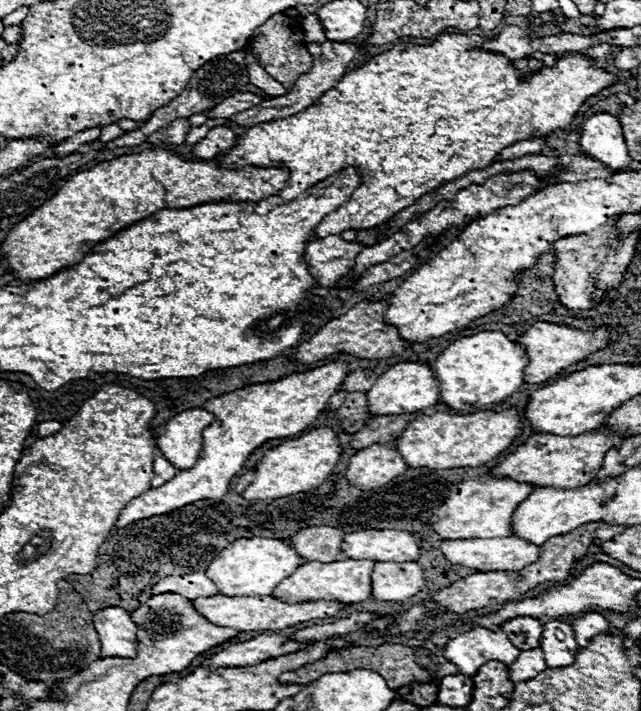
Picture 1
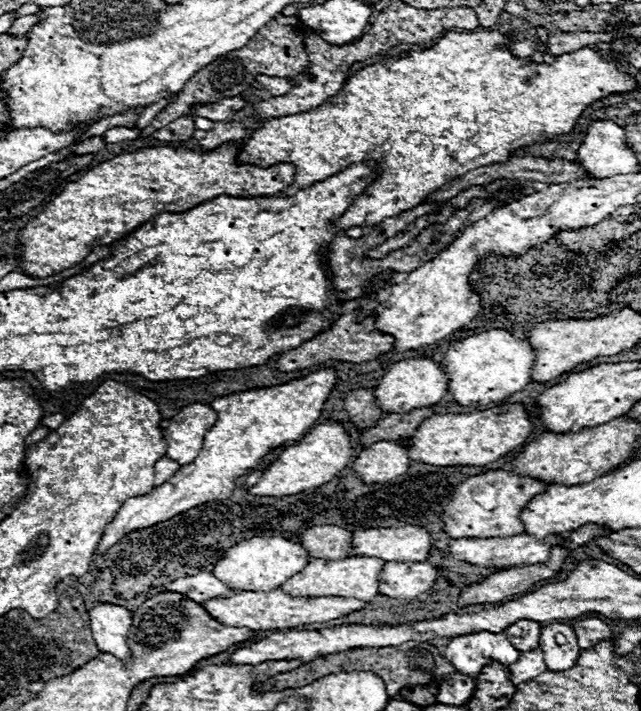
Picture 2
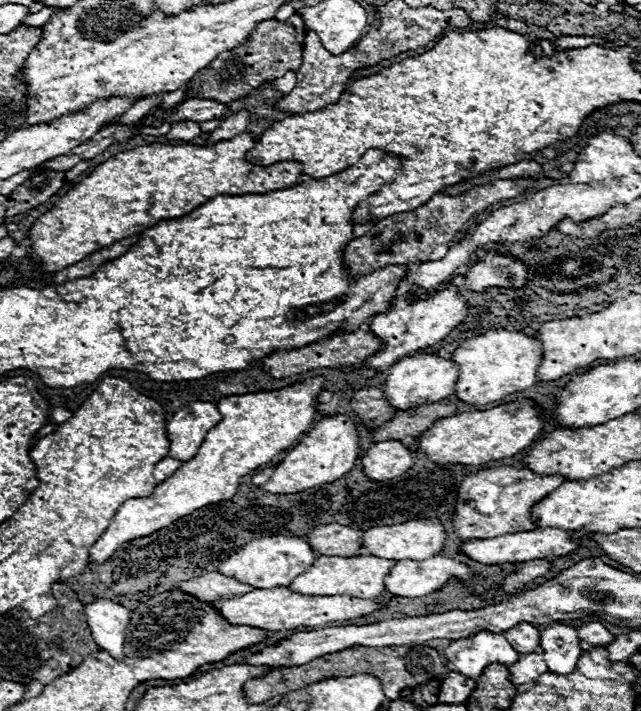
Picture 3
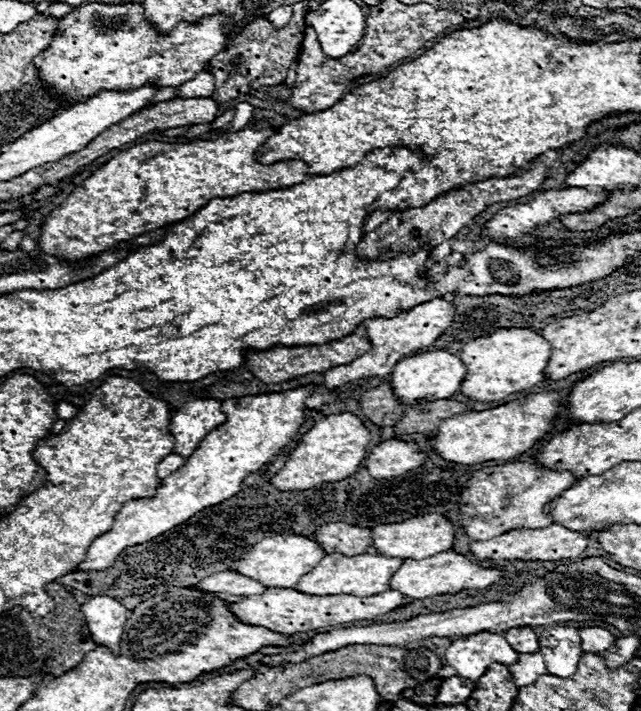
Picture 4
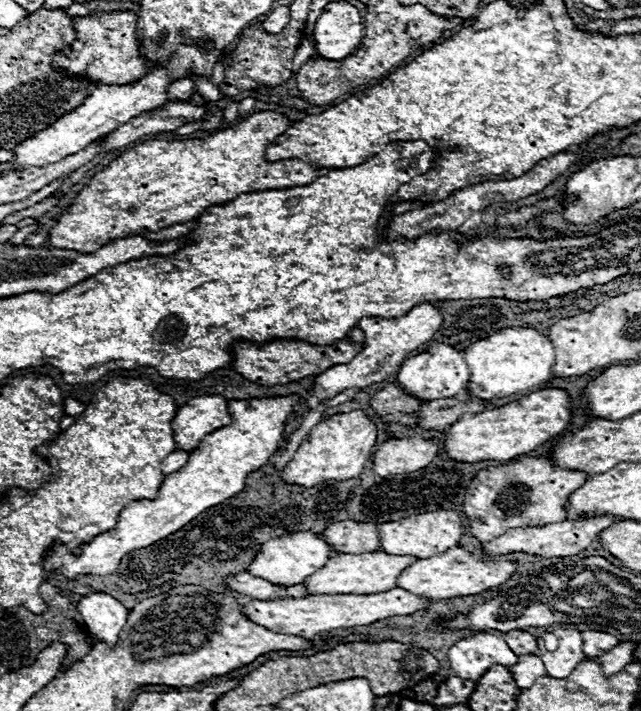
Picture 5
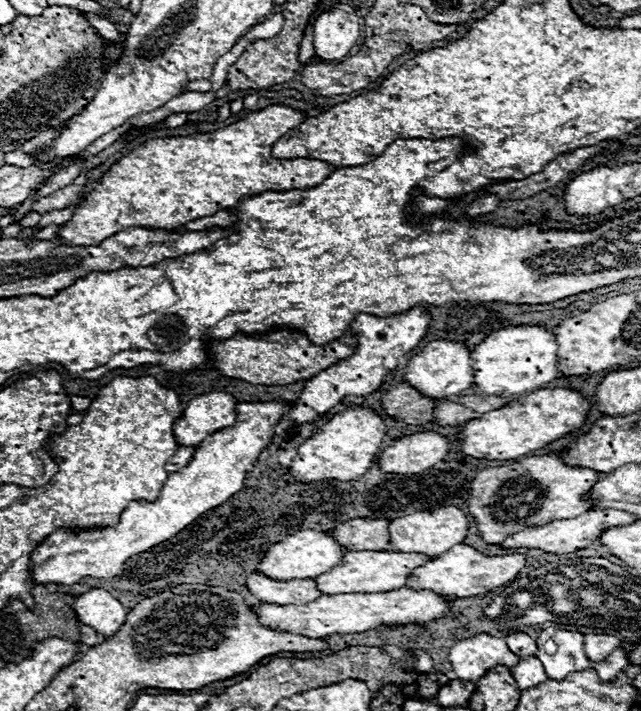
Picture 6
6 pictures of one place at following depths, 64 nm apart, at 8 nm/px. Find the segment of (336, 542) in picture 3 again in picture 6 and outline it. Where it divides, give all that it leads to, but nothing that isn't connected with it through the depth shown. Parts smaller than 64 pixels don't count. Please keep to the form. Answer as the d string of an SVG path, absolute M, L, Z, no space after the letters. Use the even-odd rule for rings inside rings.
M354 518L330 530L332 538L346 550L388 550L390 520Z

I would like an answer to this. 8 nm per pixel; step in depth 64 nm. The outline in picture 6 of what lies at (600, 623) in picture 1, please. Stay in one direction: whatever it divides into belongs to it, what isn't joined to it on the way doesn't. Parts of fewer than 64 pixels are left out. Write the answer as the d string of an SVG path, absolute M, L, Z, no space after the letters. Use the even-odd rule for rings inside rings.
M584 634L584 652L592 662L604 660L610 652L620 648L620 640L608 634Z

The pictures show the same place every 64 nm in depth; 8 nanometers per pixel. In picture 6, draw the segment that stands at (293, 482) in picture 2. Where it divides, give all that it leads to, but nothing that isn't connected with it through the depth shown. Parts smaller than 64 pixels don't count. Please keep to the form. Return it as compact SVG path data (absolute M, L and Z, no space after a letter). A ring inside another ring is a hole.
M368 408L338 412L326 424L318 426L314 434L298 448L298 454L290 464L290 474L304 484L320 482L326 478L340 482L356 480L372 466L376 454L382 448L380 442L384 434L386 434L386 426L382 418Z

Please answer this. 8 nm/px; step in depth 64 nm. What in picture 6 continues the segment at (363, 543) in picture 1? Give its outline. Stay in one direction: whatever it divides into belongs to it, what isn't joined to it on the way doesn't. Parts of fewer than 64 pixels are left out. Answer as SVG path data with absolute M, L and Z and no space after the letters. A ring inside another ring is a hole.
M440 508L436 512L416 512L412 516L396 518L388 526L390 546L394 552L416 552L426 556L440 556L456 544L462 544L468 534L468 518L458 508Z

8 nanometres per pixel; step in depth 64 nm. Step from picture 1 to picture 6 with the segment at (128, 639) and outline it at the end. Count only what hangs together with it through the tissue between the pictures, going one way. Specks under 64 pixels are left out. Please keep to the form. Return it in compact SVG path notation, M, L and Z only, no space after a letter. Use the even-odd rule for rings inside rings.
M92 588L80 594L72 606L86 626L92 626L104 638L112 638L126 620L128 610L106 590Z

